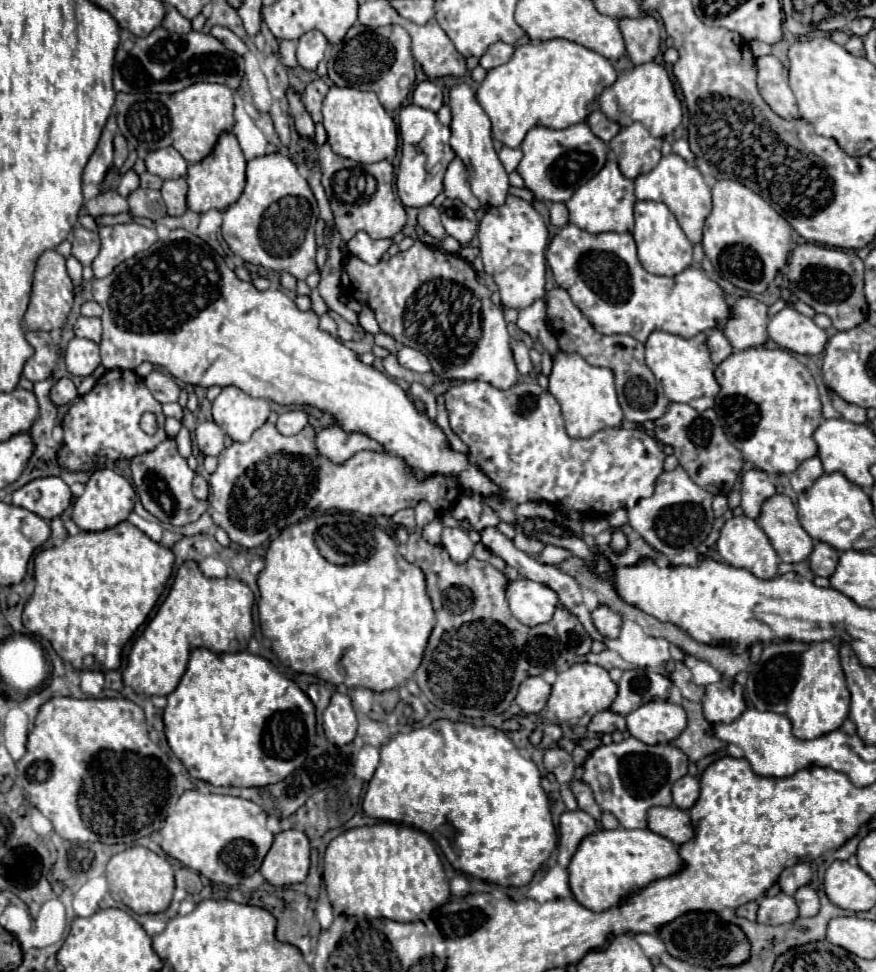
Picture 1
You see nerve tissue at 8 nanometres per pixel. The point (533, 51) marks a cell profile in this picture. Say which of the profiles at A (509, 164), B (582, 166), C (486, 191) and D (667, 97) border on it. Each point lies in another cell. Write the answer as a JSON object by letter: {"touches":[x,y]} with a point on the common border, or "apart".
{"A":{"touches":[509,147]},"B":{"touches":[550,127]},"C":{"touches":[487,116]},"D":{"touches":[605,88]}}

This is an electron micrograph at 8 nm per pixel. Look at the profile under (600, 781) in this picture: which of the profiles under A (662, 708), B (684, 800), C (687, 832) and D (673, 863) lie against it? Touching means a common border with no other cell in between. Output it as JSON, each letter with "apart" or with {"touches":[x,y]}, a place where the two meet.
{"A":{"touches":[647,743]},"B":{"touches":[675,782]},"C":{"touches":[652,807]},"D":{"touches":[632,828]}}

